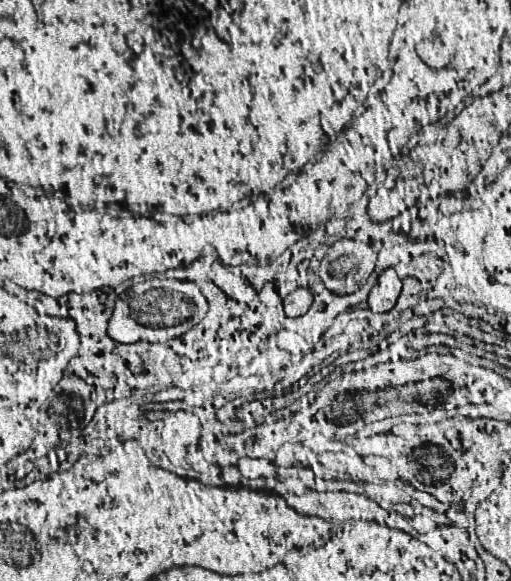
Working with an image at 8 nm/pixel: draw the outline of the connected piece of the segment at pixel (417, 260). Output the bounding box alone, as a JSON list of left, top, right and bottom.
[409,254,443,282]

